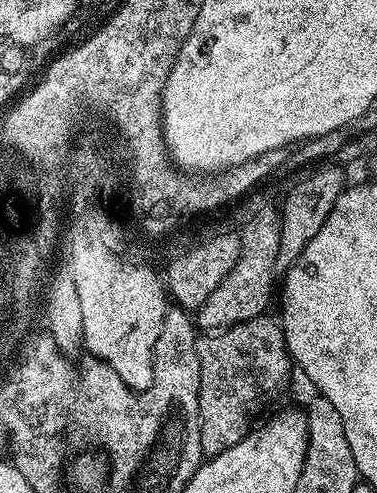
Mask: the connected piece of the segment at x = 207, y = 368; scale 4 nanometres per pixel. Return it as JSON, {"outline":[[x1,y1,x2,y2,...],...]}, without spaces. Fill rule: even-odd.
{"outline":[[270,315,248,319,231,329,206,335,198,342,200,355,200,443,207,458,245,439,246,416,258,413,290,381,292,358,282,326]]}

